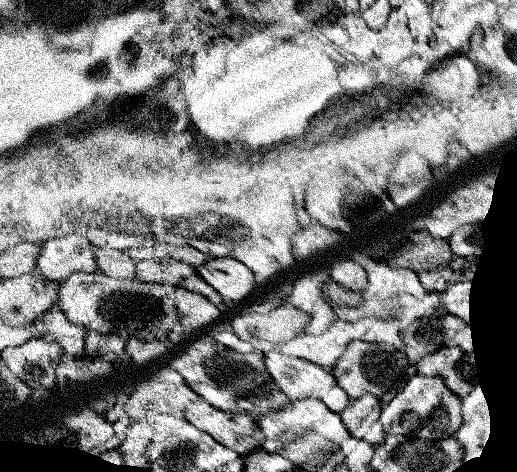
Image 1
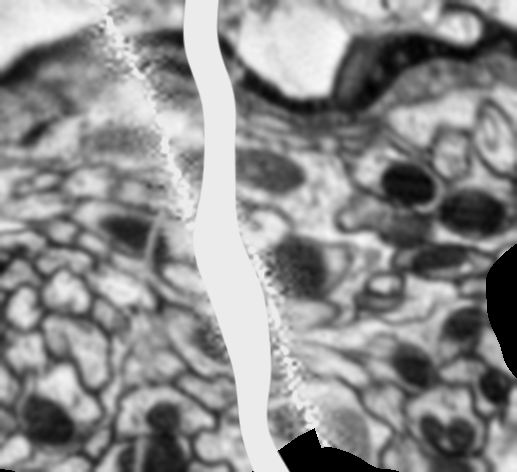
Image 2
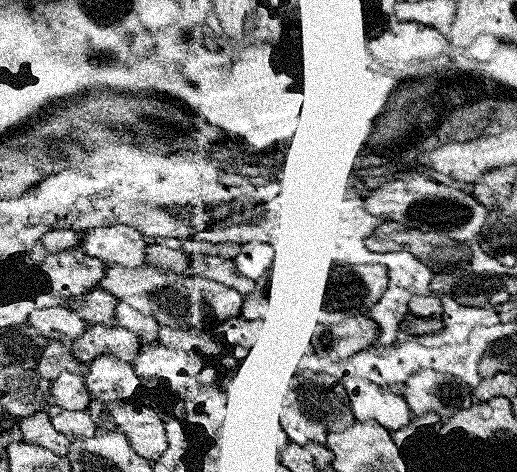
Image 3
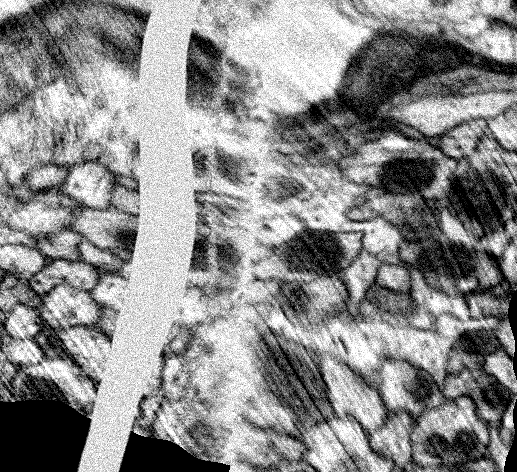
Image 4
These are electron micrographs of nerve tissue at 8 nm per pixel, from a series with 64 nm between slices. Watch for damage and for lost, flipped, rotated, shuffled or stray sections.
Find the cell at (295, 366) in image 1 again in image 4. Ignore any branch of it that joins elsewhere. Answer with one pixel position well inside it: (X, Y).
(345, 393)

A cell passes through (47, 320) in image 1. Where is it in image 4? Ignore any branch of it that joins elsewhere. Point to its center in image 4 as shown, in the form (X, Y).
(64, 246)

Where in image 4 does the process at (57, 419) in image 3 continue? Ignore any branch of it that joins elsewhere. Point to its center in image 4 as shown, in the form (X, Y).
(20, 351)

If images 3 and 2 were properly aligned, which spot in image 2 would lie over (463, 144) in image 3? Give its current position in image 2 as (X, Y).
(410, 104)

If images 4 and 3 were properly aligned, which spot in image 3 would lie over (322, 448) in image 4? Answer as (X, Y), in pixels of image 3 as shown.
(349, 453)

